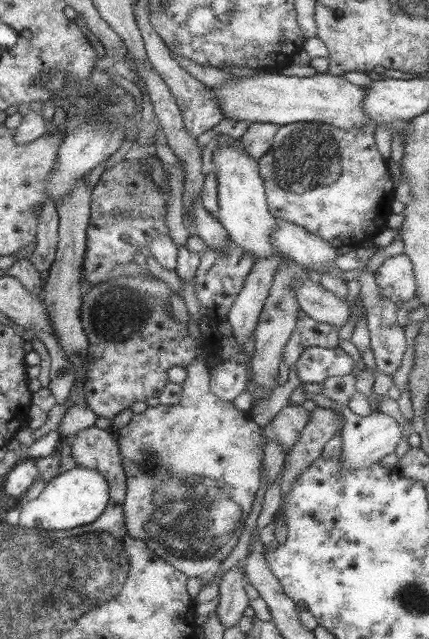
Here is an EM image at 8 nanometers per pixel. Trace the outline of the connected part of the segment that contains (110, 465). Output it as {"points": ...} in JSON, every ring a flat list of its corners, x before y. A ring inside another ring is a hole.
{"points":[[93,425,88,429,79,431,72,439,73,452,77,465,102,473,103,476,106,477,110,489,110,503,123,505,127,497,127,474,124,473,122,454,120,453,119,445,116,445,116,441,114,441,114,437,110,435,109,431,102,431,101,428,97,428]]}

